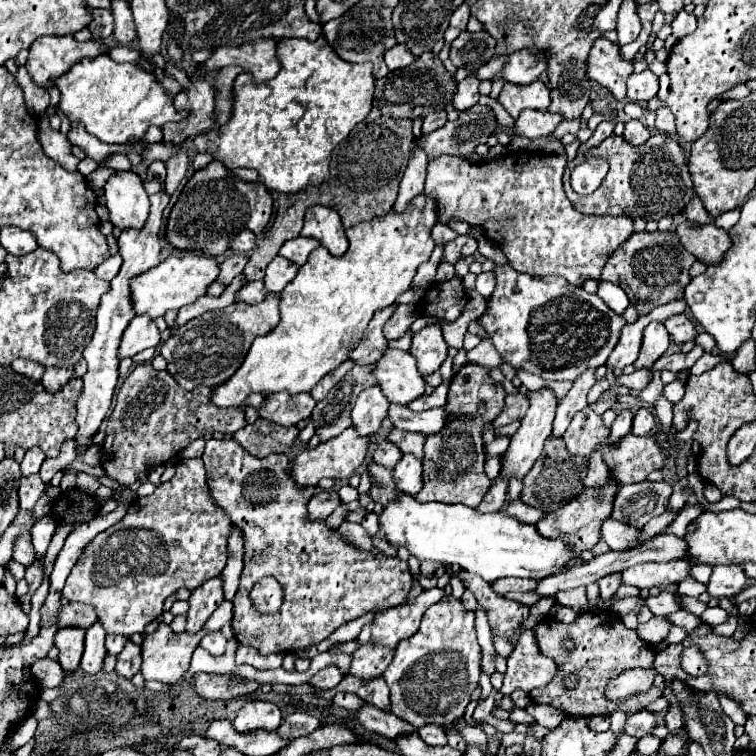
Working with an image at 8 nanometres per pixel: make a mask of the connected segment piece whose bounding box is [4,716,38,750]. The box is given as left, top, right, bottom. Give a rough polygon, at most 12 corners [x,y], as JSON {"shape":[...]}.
{"shape":[[30,716],[9,735],[4,746],[17,750],[36,732],[38,721]]}

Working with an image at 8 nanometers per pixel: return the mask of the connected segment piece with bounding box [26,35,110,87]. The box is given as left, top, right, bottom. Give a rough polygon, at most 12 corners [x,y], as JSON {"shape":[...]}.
{"shape":[[38,37],[26,69],[36,85],[52,83],[80,59],[108,53],[96,39]]}

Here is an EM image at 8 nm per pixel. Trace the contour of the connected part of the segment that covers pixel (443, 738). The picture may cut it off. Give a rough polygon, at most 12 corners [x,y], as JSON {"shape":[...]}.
{"shape":[[424,725],[418,733],[426,745],[446,745],[444,727]]}

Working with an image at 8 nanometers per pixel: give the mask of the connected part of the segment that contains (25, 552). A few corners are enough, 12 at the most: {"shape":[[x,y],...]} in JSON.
{"shape":[[22,535],[14,545],[12,559],[24,567],[36,561],[30,537]]}

